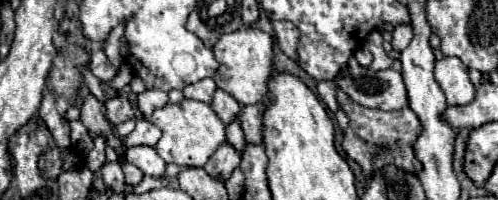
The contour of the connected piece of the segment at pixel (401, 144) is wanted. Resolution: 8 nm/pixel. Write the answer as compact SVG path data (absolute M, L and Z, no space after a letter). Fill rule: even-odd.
M337 91L337 101L345 109L345 113L349 115L349 125L351 125L345 131L343 149L351 159L355 159L363 167L365 177L371 177L371 173L375 169L381 169L387 163L393 163L409 173L417 173L421 169L421 165L417 163L417 159L413 155L413 147L411 147L415 137L421 131L421 123L409 107L399 109L399 111L391 111L391 113L381 111L381 109L367 109L367 107L353 103L343 91Z

